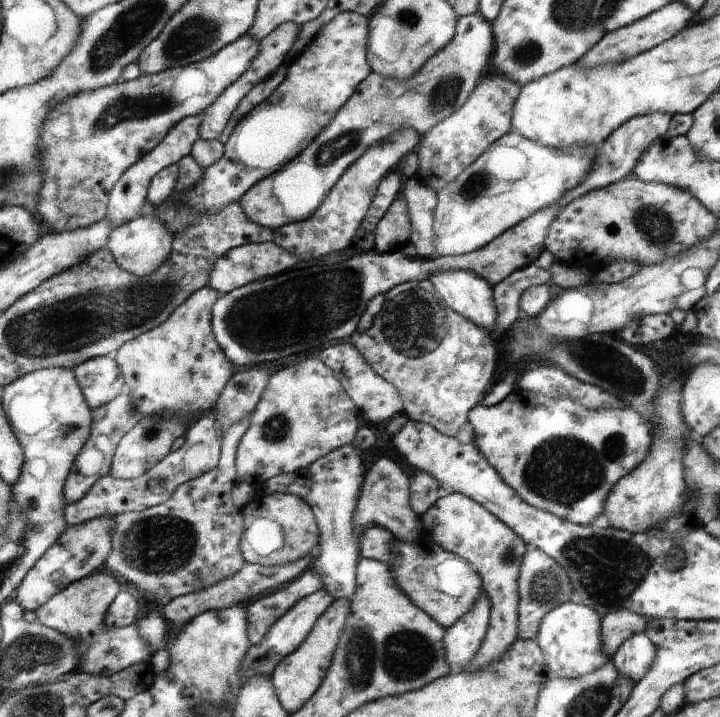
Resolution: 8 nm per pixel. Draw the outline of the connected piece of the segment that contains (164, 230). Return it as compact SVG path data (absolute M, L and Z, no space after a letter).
M146 209L138 218L118 228L113 227L109 244L105 248L113 254L114 260L122 267L122 270L129 271L132 276L143 277L156 273L168 261L168 254L174 251L172 240L174 238L169 227Z

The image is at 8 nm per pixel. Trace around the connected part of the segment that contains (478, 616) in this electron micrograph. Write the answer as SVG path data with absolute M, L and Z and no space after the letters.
M483 592L483 597L477 602L475 608L447 630L446 660L451 670L472 668L489 632L490 616L492 616L492 603Z

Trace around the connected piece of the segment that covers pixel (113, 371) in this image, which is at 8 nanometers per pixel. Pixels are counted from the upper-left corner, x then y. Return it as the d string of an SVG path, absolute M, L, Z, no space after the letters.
M91 358L74 368L73 372L92 409L100 408L127 391L121 366L113 358Z

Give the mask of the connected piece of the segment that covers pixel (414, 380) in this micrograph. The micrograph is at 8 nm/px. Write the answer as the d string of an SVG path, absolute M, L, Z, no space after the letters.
M535 265L519 268L495 284L500 315L497 328L482 330L472 319L452 310L429 279L404 282L385 293L382 310L372 326L354 333L349 340L383 379L397 387L404 400L403 414L409 420L430 424L453 437L468 425L468 412L482 402L492 382L490 374L496 374L502 330L512 329L523 316L519 305L522 293L529 286L541 284L550 284L555 297L562 294L563 289L552 284L551 272Z

